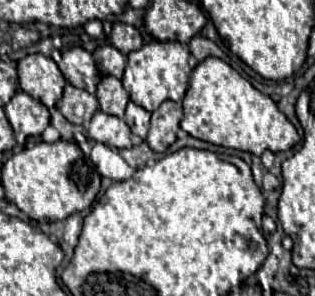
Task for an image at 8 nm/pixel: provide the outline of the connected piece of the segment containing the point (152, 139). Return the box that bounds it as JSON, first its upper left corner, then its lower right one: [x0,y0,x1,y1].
[145,101,183,153]

